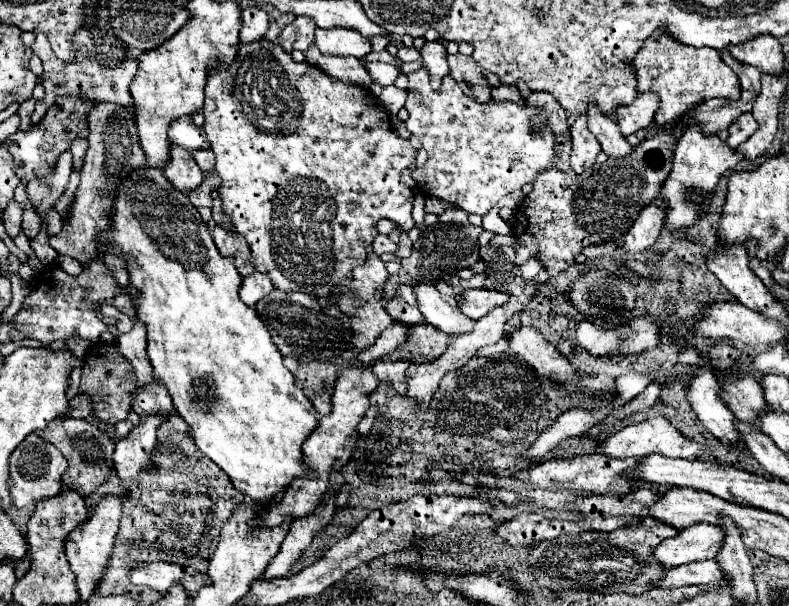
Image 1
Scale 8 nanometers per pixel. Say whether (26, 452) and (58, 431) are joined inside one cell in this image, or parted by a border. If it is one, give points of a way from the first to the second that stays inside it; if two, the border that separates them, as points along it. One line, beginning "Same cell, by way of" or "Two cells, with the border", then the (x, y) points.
Two cells, with the border (35, 433), (40, 438), (56, 446), (67, 460), (66, 471), (63, 477), (61, 477), (61, 493)

